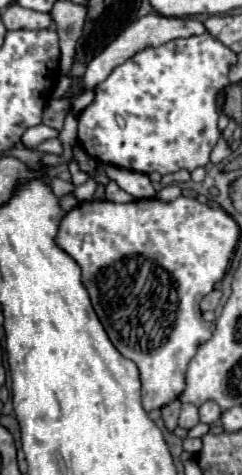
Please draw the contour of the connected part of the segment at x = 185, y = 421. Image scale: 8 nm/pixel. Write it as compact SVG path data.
M184 403L182 405L182 411L180 411L178 425L184 427L184 429L192 429L198 421L200 421L198 419L198 407L196 405L190 405L190 403Z

